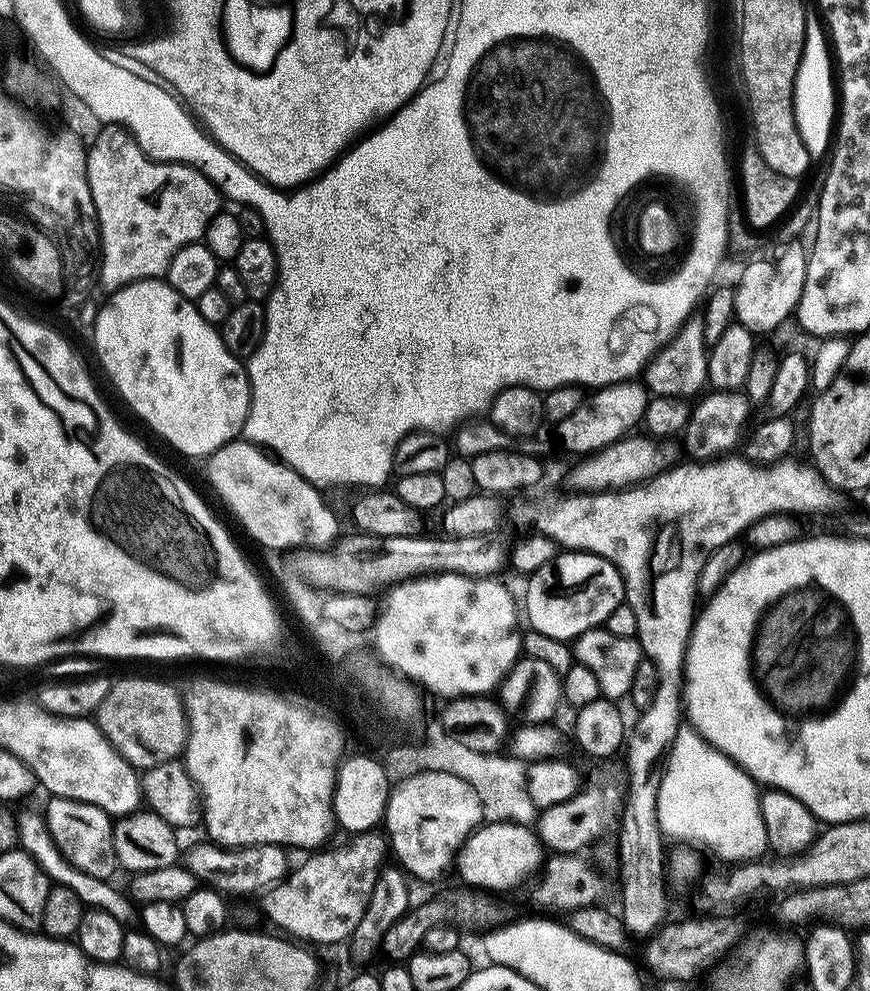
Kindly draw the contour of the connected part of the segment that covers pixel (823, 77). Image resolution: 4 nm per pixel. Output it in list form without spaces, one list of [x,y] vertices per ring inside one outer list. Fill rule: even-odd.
[[[814,14],[807,18],[807,36],[804,39],[803,56],[795,76],[795,124],[802,136],[807,152],[814,160],[829,151],[838,116],[838,88],[834,73],[834,58],[830,42],[821,22]]]

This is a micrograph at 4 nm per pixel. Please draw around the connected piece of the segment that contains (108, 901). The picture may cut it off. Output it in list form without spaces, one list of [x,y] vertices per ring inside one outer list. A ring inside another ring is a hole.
[[[24,808],[21,812],[15,813],[15,818],[20,835],[19,847],[28,852],[30,858],[34,858],[34,862],[38,862],[38,866],[45,872],[53,885],[61,884],[66,886],[66,890],[74,890],[74,894],[78,894],[78,898],[82,898],[82,902],[89,909],[97,908],[106,914],[114,914],[114,918],[118,918],[121,922],[127,921],[128,911],[134,908],[133,901],[121,889],[120,893],[115,888],[115,883],[102,878],[94,878],[75,868],[58,850],[58,846],[48,829],[48,821],[43,811],[35,812],[32,808]]]

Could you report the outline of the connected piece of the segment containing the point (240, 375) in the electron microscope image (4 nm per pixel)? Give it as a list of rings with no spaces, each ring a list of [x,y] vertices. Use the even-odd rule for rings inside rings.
[[[160,278],[151,280],[134,280],[124,287],[115,289],[107,297],[110,304],[108,308],[99,305],[95,314],[94,329],[96,330],[96,338],[98,341],[98,354],[101,358],[101,366],[103,375],[108,375],[112,379],[114,387],[120,391],[120,396],[165,440],[168,444],[173,444],[180,452],[185,452],[188,456],[201,456],[207,458],[216,452],[224,444],[230,444],[243,433],[244,423],[248,417],[248,407],[250,406],[250,398],[252,397],[252,388],[248,385],[248,373],[245,365],[234,354],[230,354],[230,350],[226,350],[226,346],[222,342],[217,325],[206,322],[206,318],[202,318],[202,314],[198,314],[195,303],[187,300],[182,294],[178,294],[178,290],[174,290],[167,282]]]

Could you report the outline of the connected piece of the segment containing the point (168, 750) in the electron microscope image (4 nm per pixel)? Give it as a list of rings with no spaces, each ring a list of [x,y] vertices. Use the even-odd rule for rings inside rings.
[[[128,676],[125,678],[125,680],[120,680],[118,682],[115,681],[115,683],[111,685],[111,688],[102,700],[101,704],[96,708],[94,713],[94,722],[102,730],[104,737],[108,739],[112,745],[114,745],[120,756],[122,758],[126,758],[129,764],[131,764],[132,767],[137,770],[147,770],[149,768],[153,768],[154,766],[158,766],[167,760],[177,759],[177,757],[183,753],[185,746],[188,744],[189,724],[185,697],[181,695],[181,693],[179,696],[179,694],[176,693],[175,686],[172,684],[167,684],[167,682],[164,680],[147,680],[147,678],[144,676]]]

